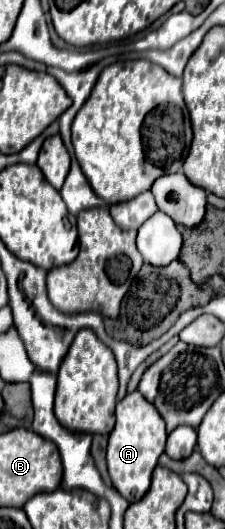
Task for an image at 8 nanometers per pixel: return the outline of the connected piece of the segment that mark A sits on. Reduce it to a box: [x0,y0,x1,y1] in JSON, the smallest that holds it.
[106,390,166,502]

